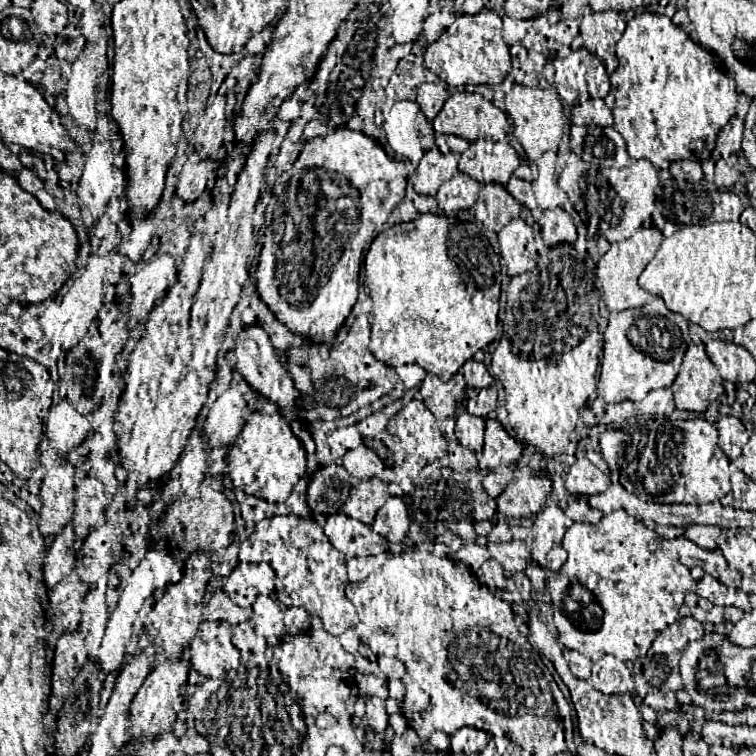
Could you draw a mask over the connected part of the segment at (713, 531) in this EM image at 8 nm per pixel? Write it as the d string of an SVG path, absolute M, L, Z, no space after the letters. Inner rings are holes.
M691 526L685 532L685 536L689 540L699 544L699 548L707 548L707 550L715 550L717 548L719 534L721 534L721 530L715 528L715 526Z

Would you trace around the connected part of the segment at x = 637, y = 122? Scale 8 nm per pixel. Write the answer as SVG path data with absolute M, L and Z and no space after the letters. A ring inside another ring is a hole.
M647 12L627 20L623 36L617 42L617 68L609 76L609 82L611 88L615 88L615 108L611 110L613 128L623 136L629 158L645 158L655 170L665 172L669 170L671 162L691 160L701 164L709 160L717 132L735 114L735 106L739 102L735 82L715 68L713 56L707 50L693 44L683 30L671 24L669 18Z

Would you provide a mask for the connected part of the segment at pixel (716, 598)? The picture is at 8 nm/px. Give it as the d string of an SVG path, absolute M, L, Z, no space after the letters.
M703 574L701 580L697 582L697 590L695 590L697 598L709 600L713 606L741 606L747 608L749 600L741 590L729 590L725 588L719 580Z

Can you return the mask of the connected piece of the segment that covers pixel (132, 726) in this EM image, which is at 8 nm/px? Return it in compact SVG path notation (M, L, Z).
M183 660L177 662L157 662L145 682L139 686L135 698L129 706L129 730L133 736L153 738L161 732L167 732L177 720L177 712L183 706L181 692L187 684L187 666Z

